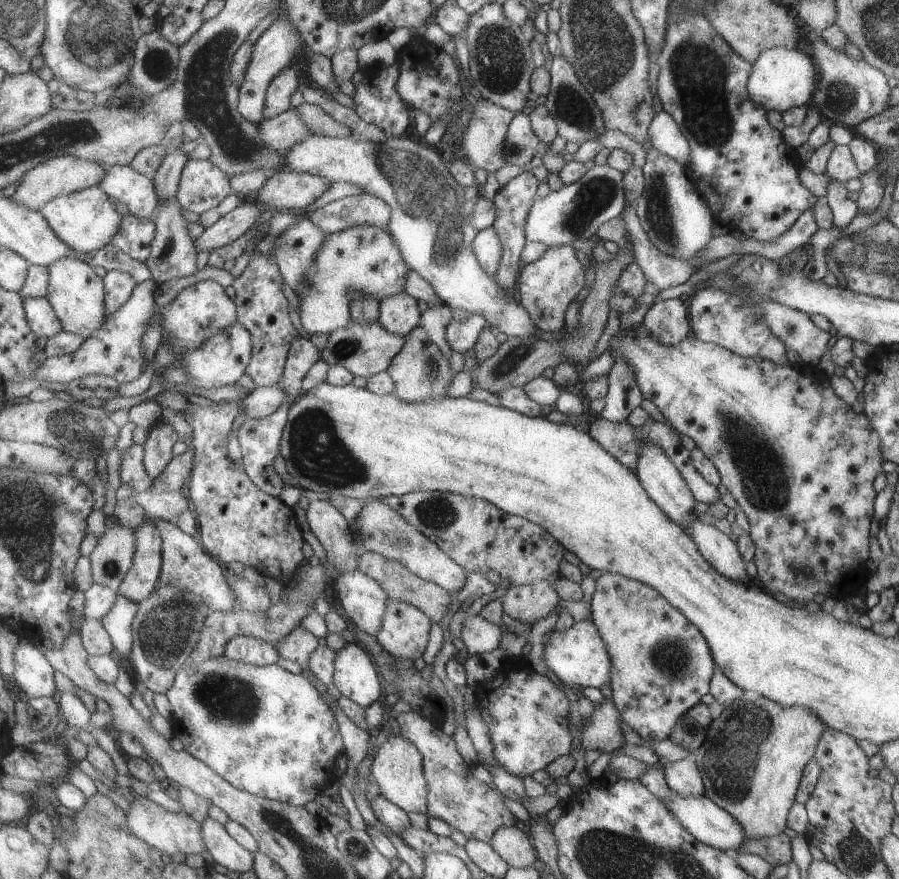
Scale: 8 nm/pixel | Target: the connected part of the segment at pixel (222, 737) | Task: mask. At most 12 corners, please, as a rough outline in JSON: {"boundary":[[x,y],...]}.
{"boundary":[[226,654],[166,694],[174,736],[235,788],[303,807],[339,722],[301,673]]}

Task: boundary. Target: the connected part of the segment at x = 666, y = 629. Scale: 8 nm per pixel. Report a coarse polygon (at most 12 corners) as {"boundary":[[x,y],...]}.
{"boundary":[[597,573],[611,702],[667,739],[716,667],[654,588]]}

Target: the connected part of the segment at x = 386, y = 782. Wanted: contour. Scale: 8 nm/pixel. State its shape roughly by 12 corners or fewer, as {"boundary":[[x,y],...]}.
{"boundary":[[401,733],[378,750],[371,777],[409,814],[428,815],[420,748]]}

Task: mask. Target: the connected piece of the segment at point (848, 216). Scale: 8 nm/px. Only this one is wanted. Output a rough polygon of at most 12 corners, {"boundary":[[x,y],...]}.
{"boundary":[[831,177],[823,200],[834,226],[844,229],[858,206],[847,198],[843,183]]}

